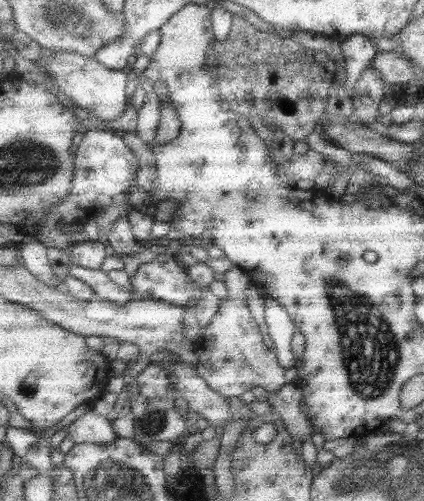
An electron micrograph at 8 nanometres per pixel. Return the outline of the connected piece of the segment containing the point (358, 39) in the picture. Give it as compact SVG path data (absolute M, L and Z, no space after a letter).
M353 34L341 44L345 61L345 78L343 88L351 96L361 73L371 64L379 52L372 38Z

